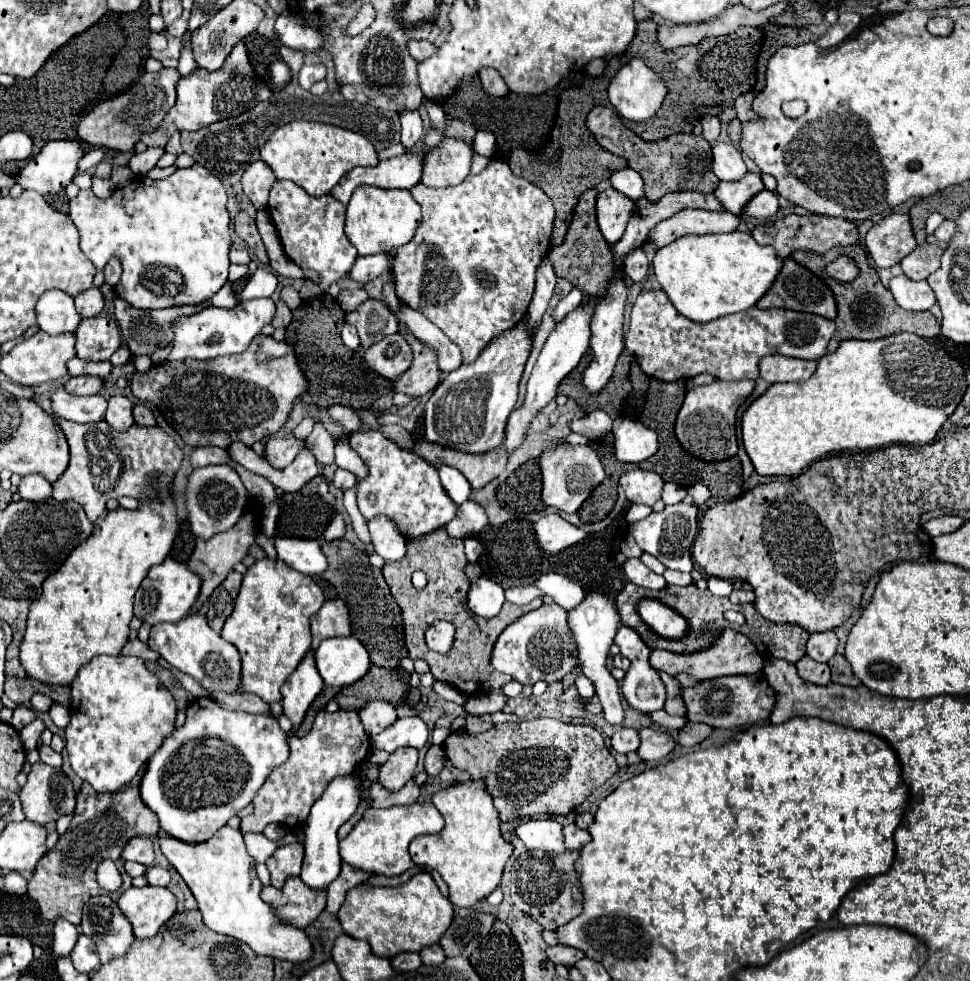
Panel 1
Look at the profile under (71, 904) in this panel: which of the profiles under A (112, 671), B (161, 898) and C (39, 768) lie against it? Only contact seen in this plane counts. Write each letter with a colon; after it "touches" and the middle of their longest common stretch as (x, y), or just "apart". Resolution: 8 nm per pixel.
A: touches (95, 790)
B: touches (123, 892)
C: touches (75, 803)

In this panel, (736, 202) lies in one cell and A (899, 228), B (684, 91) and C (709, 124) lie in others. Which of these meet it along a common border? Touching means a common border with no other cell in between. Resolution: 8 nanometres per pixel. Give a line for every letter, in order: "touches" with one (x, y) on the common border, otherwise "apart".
A: apart
B: apart
C: apart

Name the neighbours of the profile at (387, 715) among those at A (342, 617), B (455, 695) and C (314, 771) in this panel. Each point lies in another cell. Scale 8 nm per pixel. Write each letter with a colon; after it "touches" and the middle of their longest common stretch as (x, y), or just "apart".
A: apart
B: apart
C: touches (362, 725)

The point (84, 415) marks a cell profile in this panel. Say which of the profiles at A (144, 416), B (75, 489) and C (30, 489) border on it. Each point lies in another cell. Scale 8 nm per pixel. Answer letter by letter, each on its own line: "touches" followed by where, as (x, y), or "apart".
A: apart
B: touches (76, 421)
C: apart

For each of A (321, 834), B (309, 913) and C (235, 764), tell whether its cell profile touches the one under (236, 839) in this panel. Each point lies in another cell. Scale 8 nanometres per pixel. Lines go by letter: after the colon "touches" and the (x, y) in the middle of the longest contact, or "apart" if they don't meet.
A: apart
B: touches (276, 911)
C: touches (189, 842)

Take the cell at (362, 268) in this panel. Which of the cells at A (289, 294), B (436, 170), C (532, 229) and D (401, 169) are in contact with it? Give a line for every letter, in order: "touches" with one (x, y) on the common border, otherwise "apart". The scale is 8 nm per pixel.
A: apart
B: apart
C: touches (392, 262)
D: apart

